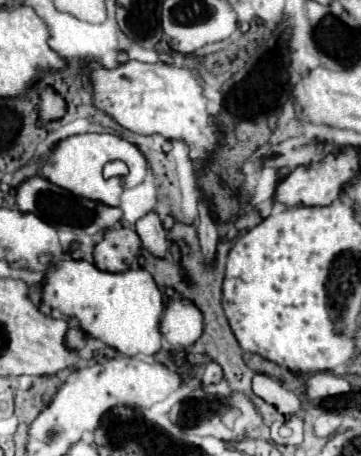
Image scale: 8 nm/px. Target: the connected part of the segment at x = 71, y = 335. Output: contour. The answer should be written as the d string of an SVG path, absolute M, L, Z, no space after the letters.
M80 327L68 329L68 333L66 333L66 347L70 351L80 351L84 347L84 343L86 343L86 335L82 333Z

